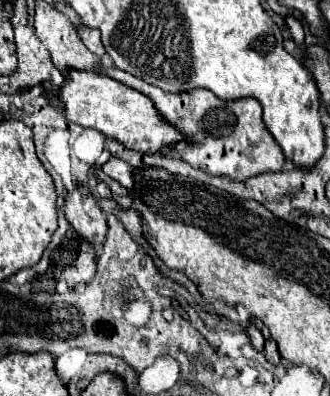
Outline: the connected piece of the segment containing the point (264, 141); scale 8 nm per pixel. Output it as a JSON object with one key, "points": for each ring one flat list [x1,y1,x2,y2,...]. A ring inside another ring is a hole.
{"points":[[118,68,108,70,108,76,124,82,134,90,142,90,142,94,154,100,164,120,168,120,170,124,180,128,182,134,188,136,188,142,176,144,172,152,178,152,192,166,202,168,204,172,214,176,228,176,232,180,248,180,264,172,282,170,286,156,282,154,282,148,274,142,274,136,266,130,262,122,262,106,256,98,238,98,234,102,226,102,220,100,216,94,210,94,208,90,170,94]]}

